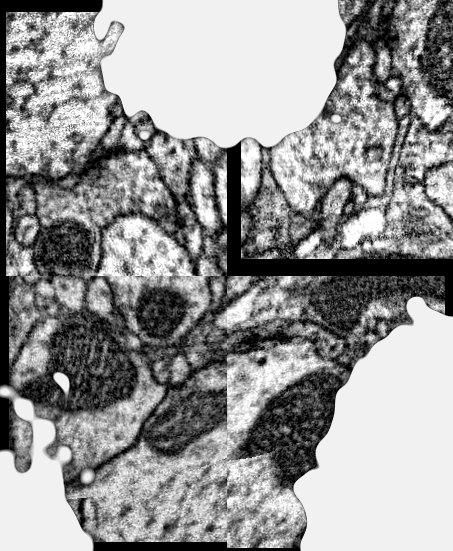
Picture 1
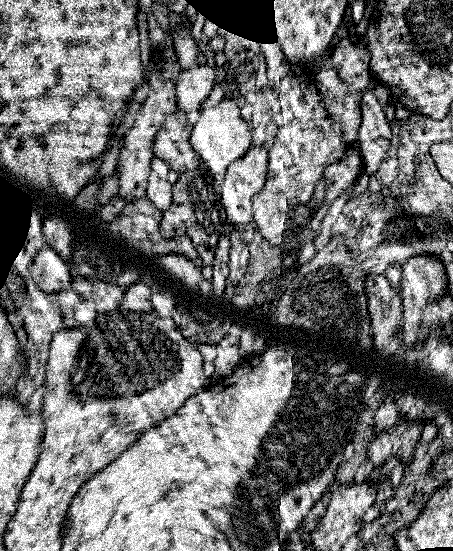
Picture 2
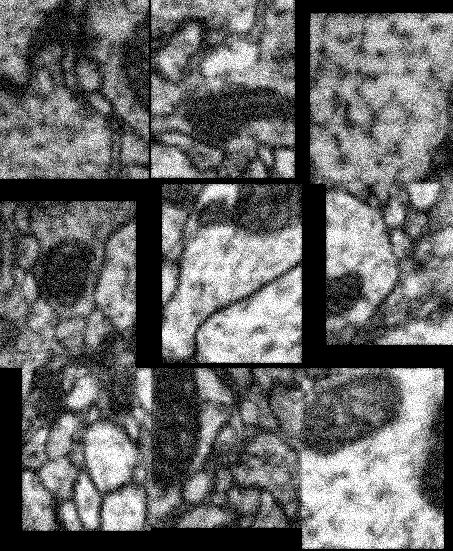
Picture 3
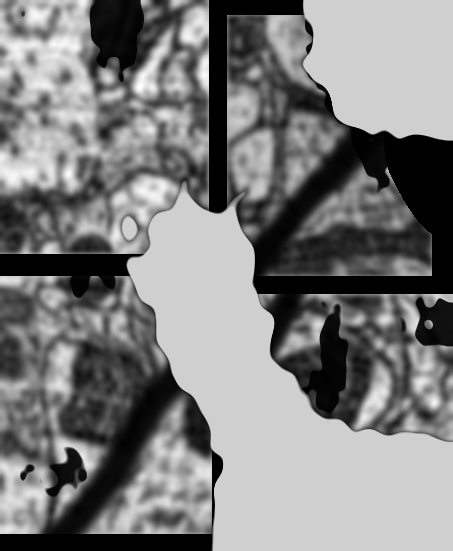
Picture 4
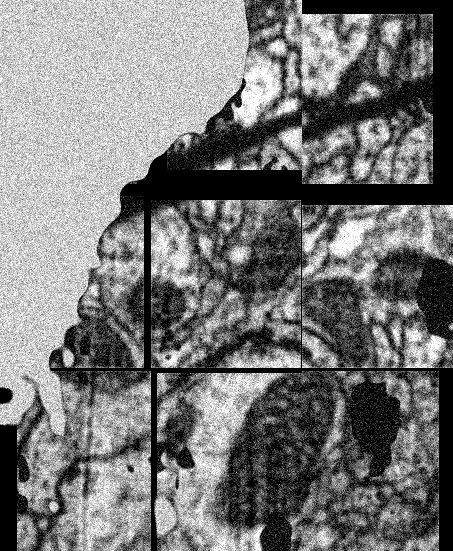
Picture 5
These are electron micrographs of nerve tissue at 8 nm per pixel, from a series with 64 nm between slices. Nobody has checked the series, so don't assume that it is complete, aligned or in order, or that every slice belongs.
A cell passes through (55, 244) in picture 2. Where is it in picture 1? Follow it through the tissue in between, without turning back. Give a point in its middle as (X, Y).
(27, 231)

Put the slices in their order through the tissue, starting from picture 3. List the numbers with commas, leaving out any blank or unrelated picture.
3, 1, 4, 5, 2

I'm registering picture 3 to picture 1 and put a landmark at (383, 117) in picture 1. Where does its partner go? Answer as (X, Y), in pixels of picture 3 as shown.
(86, 119)

